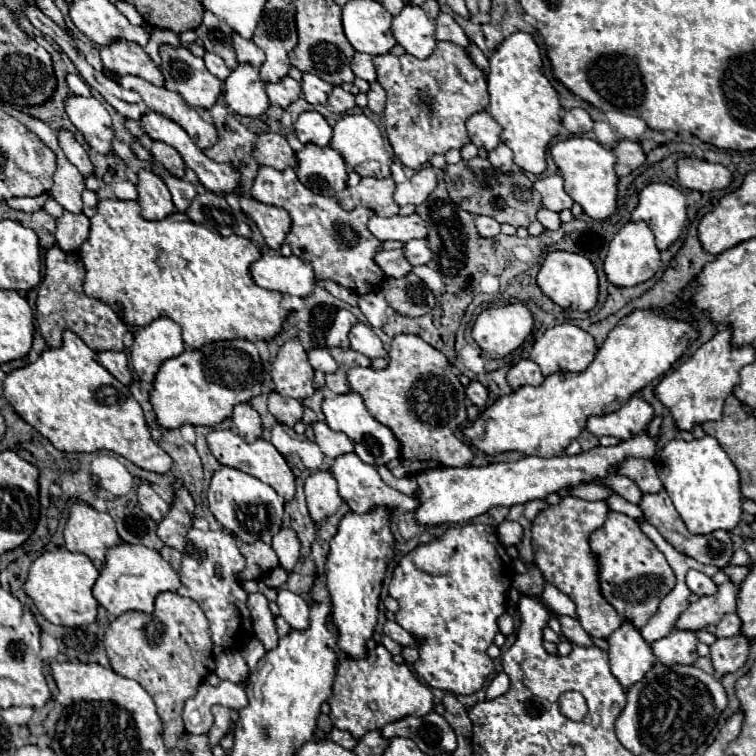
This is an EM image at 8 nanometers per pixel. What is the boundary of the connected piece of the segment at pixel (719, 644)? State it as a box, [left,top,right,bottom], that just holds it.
[711,634,749,676]

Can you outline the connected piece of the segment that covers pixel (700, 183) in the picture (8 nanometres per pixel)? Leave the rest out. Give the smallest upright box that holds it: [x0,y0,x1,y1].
[677,156,733,192]

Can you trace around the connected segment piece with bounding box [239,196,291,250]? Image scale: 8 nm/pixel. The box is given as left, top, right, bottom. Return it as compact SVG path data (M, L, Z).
M241 196L239 206L257 224L257 228L261 230L261 234L265 238L265 244L273 250L281 248L281 244L285 242L285 236L291 228L289 212L285 212L283 208L277 208L277 206L263 204L251 196Z

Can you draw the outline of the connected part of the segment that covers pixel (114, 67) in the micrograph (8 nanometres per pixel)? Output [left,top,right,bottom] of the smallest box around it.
[97,40,163,86]

